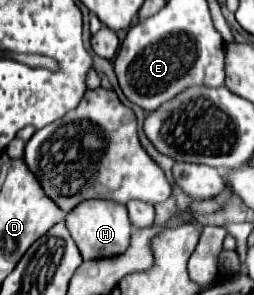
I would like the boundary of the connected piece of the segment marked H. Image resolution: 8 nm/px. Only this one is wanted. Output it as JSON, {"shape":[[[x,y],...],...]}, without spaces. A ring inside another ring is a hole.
{"shape":[[[100,199],[84,201],[84,203],[80,203],[80,207],[76,207],[76,211],[70,211],[66,215],[66,227],[72,235],[72,239],[76,241],[84,261],[116,257],[116,255],[122,255],[130,247],[132,223],[128,219],[126,205],[108,203],[108,201],[100,201]]]}

